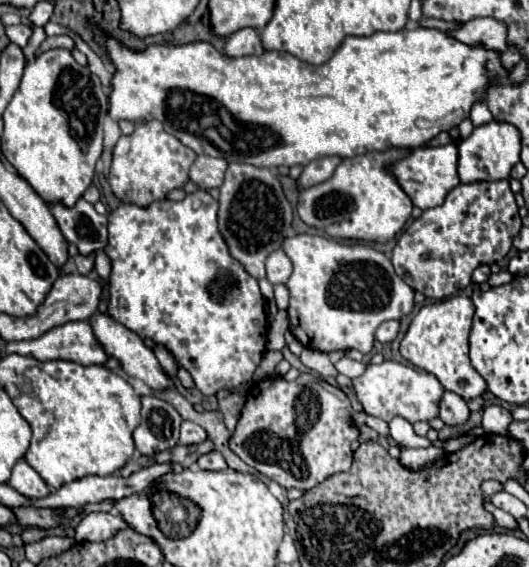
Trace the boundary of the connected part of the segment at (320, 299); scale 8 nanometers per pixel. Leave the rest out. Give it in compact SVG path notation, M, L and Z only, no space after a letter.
M294 235L282 245L284 253L294 265L294 271L286 283L290 291L288 319L292 335L308 349L318 349L322 353L358 349L360 353L370 353L374 347L374 335L380 323L388 319L402 319L414 307L414 289L408 287L392 267L392 261L368 245L344 245L330 237L320 235Z

